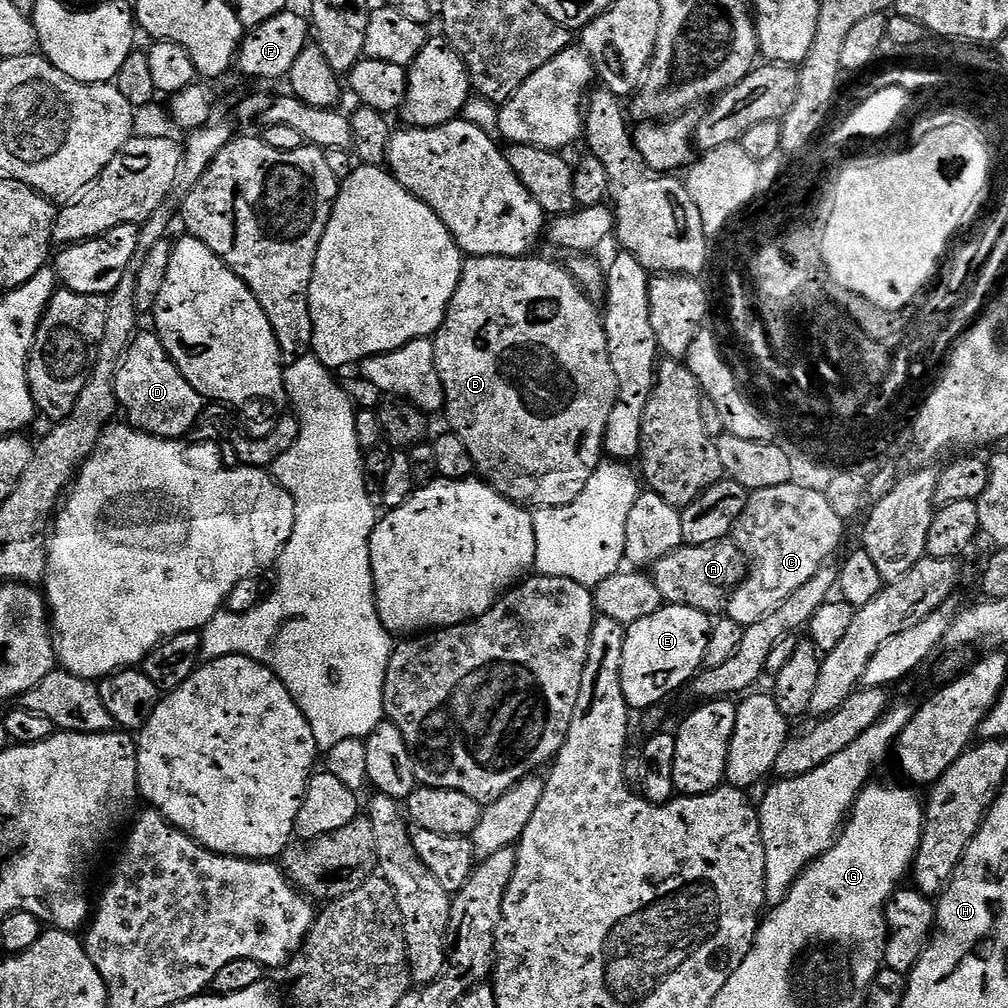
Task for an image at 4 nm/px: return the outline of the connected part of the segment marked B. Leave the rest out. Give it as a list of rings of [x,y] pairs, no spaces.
[[[531,255],[467,257],[442,326],[432,340],[438,378],[444,387],[442,412],[443,415],[448,415],[447,427],[455,436],[462,438],[466,450],[470,450],[470,458],[474,458],[479,479],[485,484],[491,484],[506,499],[513,500],[520,507],[529,510],[566,506],[574,502],[574,498],[578,498],[582,490],[586,490],[586,482],[590,482],[594,470],[602,463],[602,457],[605,455],[604,435],[618,394],[618,378],[614,378],[614,366],[610,366],[610,350],[606,346],[604,320],[597,305],[595,308],[592,305],[595,303],[588,293],[572,279],[571,271],[564,269],[563,272],[558,265],[551,264],[548,260],[532,259]]]

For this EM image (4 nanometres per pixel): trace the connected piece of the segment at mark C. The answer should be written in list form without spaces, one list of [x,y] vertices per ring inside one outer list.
[[[793,482],[752,492],[746,510],[731,535],[748,560],[748,574],[728,600],[727,619],[738,622],[746,629],[774,614],[774,610],[778,610],[778,606],[782,606],[782,602],[798,590],[798,586],[810,582],[810,578],[814,578],[814,574],[831,561],[828,559],[839,550],[844,540],[844,526],[846,520],[838,515],[820,488],[807,488],[804,484]]]

